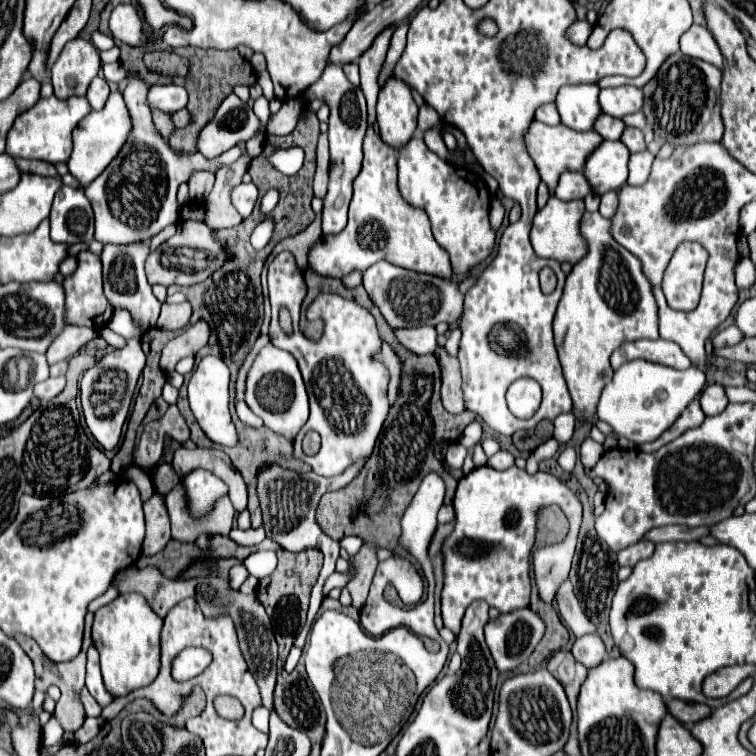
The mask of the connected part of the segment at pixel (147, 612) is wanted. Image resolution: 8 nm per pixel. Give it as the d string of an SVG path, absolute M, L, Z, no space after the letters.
M121 594L95 612L93 644L101 654L101 674L113 698L149 686L159 672L159 634L163 620L137 594Z

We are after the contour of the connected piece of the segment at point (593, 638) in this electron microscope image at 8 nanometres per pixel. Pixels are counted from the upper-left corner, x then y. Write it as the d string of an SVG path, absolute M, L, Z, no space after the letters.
M587 634L577 638L571 652L575 654L575 660L579 660L585 668L595 668L607 658L607 648L597 634Z

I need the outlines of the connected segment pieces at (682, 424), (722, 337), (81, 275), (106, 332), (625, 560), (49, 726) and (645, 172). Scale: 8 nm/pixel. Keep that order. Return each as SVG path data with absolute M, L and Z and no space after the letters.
M695 400L695 402L691 402L691 404L687 406L687 410L681 414L681 418L679 418L665 434L661 434L661 436L659 436L657 440L653 440L653 442L641 444L639 448L641 448L641 452L659 450L661 446L669 444L673 438L681 436L681 432L687 432L689 428L697 428L703 420L705 420L705 414L703 414L703 410L701 410L701 406L699 406L699 400Z
M729 326L729 328L725 328L723 332L719 332L719 334L713 336L713 344L715 344L715 346L739 344L741 340L743 340L743 336L741 336L741 330L739 330L737 326Z
M89 250L81 252L77 258L79 266L75 274L63 282L67 320L69 324L101 330L113 314L113 308L103 294L101 260Z
M103 328L103 330L101 330L101 336L103 336L103 338L107 340L107 344L113 346L113 348L123 348L123 346L127 344L127 340L125 340L123 336L113 334L113 330L109 330L109 328Z
M641 540L633 546L627 546L619 552L619 566L635 566L639 560L651 556L655 550L655 544L651 540Z
M51 716L51 720L41 728L41 742L45 746L55 746L63 740L63 728L61 724Z
M649 150L631 154L631 160L629 160L629 180L627 180L627 184L631 184L631 186L645 184L645 180L649 180L649 172L651 172L653 160L655 160L655 156Z

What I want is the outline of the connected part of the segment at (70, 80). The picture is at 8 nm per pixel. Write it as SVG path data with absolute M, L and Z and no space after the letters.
M77 38L65 44L57 62L51 66L53 94L57 98L85 96L89 82L101 68L99 52L89 40Z

